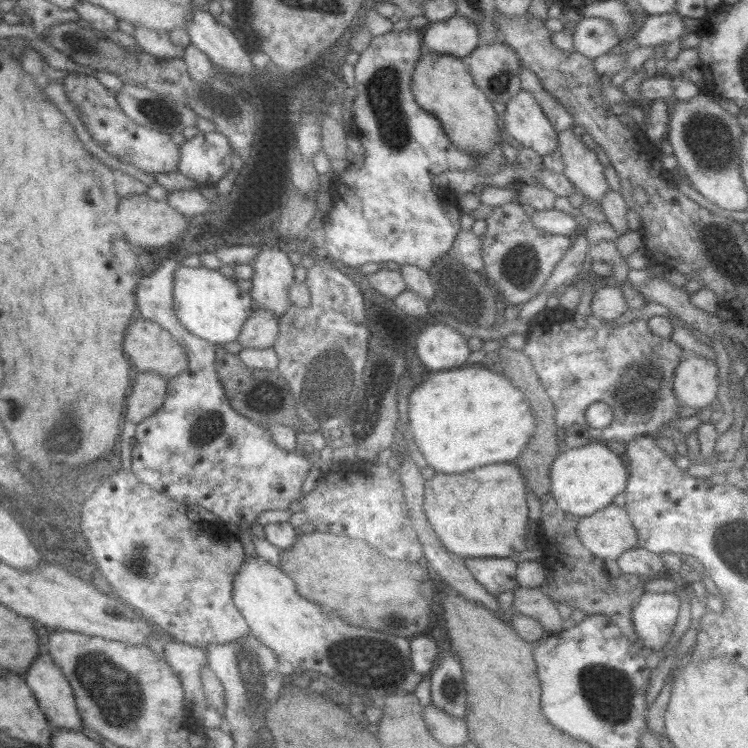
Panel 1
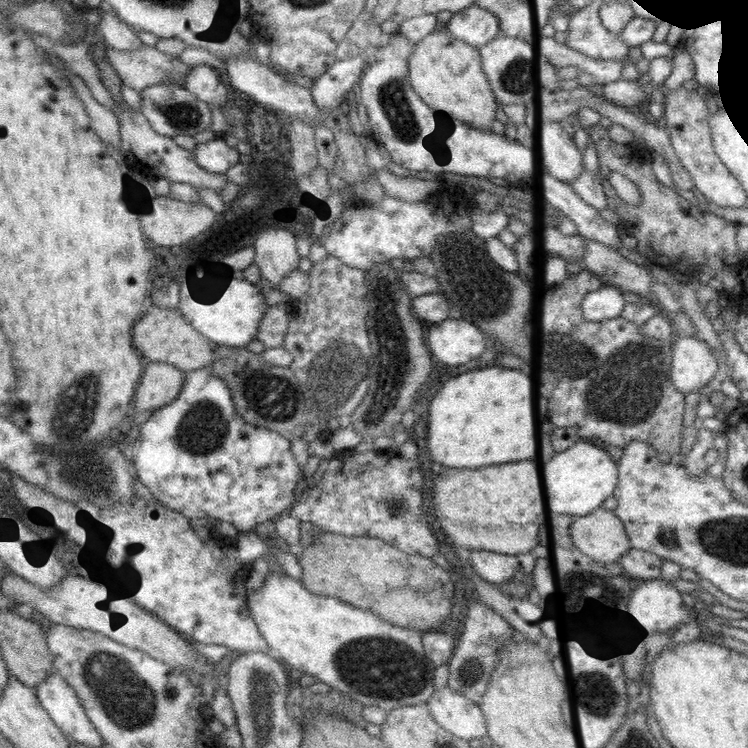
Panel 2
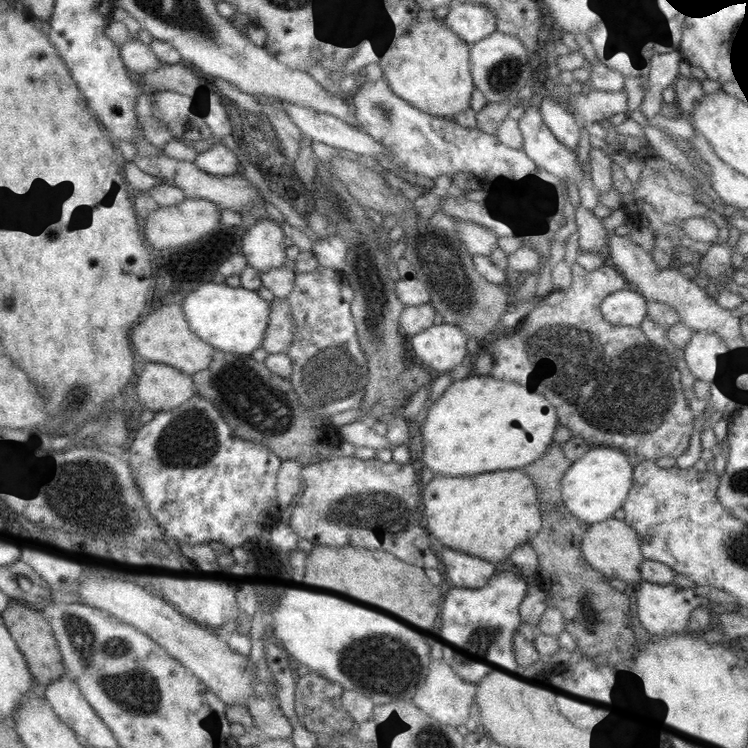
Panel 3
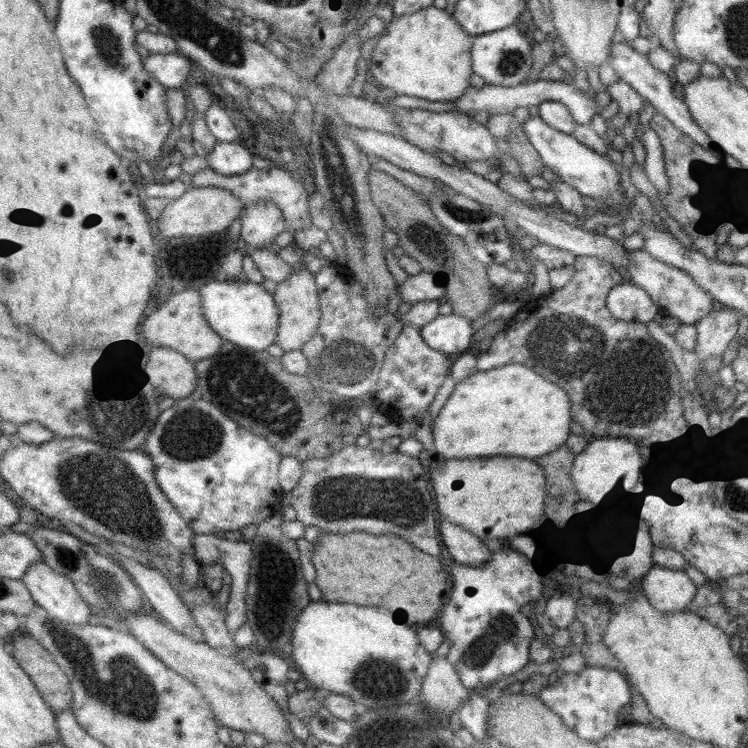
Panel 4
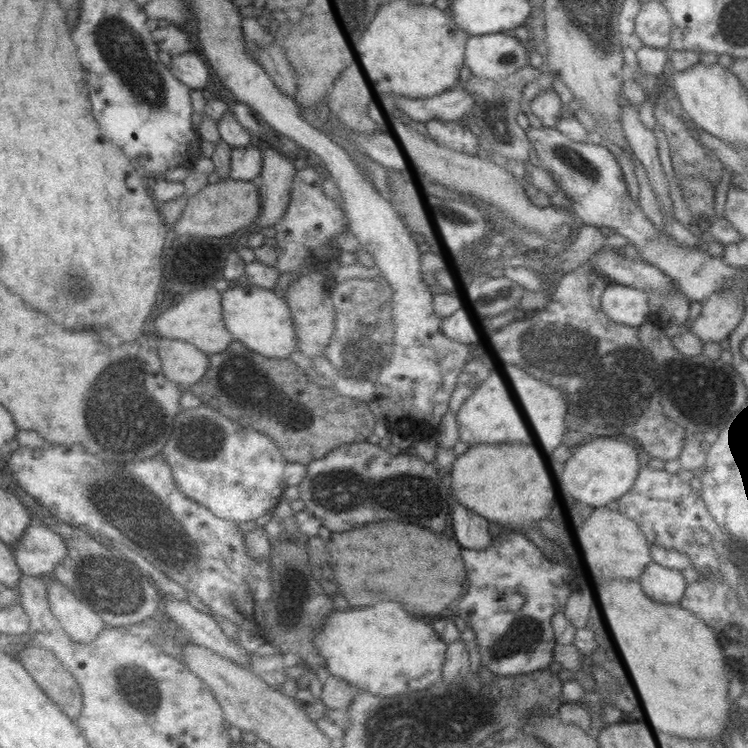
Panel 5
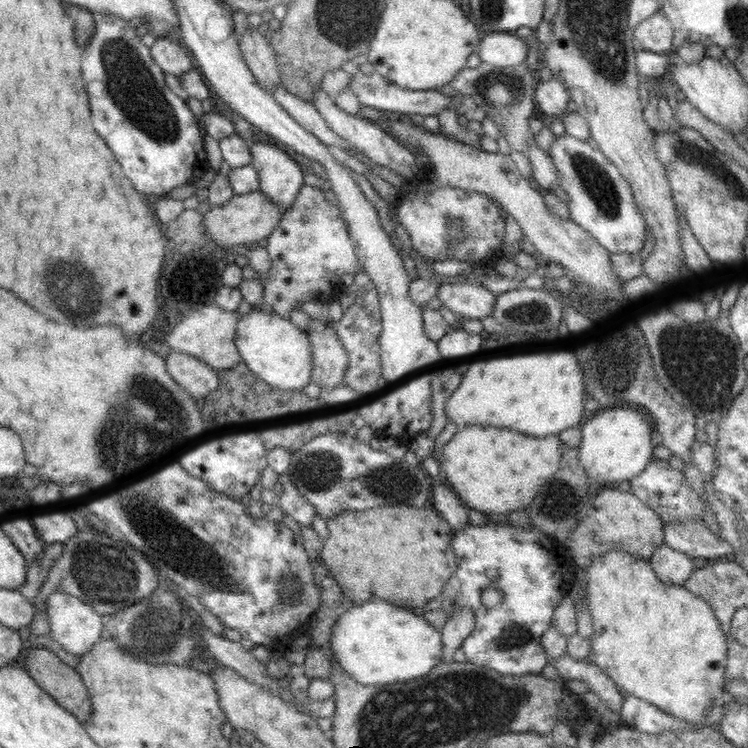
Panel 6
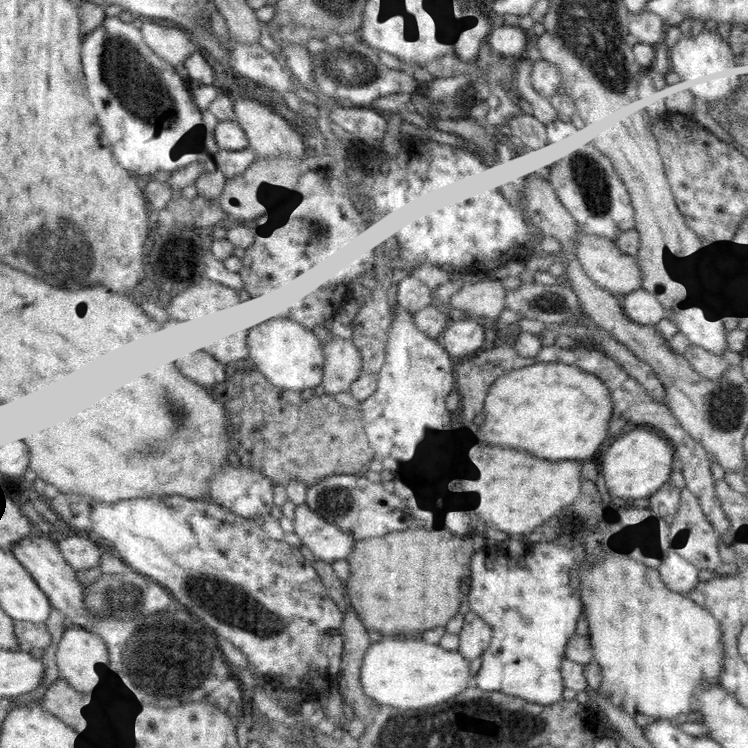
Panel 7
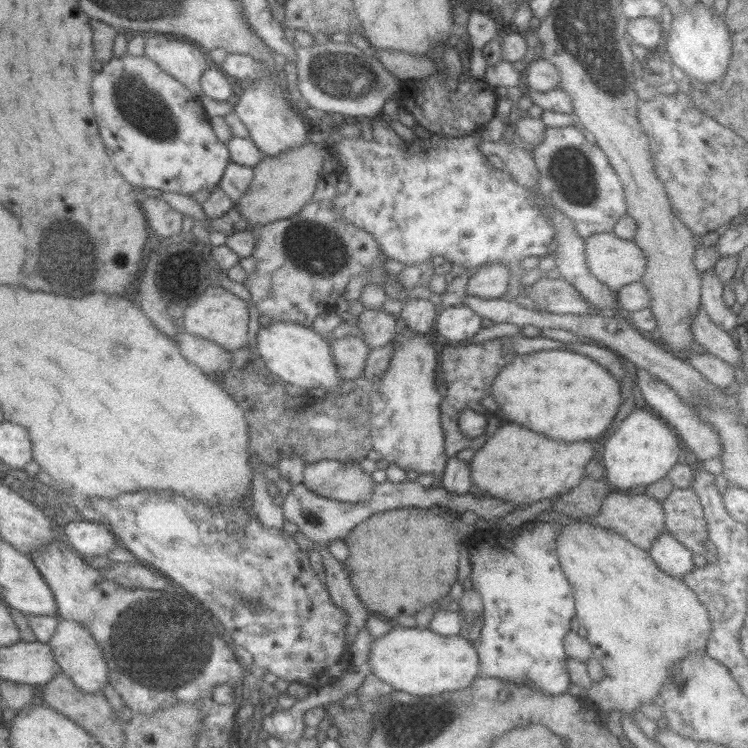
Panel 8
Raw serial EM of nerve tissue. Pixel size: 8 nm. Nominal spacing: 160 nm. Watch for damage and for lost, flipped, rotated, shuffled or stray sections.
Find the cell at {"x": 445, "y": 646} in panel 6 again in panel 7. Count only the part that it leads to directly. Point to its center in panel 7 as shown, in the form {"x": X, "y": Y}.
{"x": 474, "y": 640}

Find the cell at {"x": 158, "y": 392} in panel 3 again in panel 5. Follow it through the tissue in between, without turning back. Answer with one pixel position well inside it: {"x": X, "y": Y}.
{"x": 181, "y": 363}

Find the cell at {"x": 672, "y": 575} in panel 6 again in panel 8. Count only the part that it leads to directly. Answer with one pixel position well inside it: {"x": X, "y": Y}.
{"x": 670, "y": 556}

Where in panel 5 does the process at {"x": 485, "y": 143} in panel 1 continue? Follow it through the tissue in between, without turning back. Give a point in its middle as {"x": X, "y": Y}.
{"x": 411, "y": 51}

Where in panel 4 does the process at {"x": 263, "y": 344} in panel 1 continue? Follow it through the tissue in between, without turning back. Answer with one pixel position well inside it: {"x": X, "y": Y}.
{"x": 297, "y": 298}

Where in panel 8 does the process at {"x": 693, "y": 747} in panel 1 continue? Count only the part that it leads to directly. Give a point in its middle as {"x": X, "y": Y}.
{"x": 640, "y": 623}

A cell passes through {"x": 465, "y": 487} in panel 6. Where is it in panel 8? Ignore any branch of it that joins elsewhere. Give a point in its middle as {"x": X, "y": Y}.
{"x": 515, "y": 465}

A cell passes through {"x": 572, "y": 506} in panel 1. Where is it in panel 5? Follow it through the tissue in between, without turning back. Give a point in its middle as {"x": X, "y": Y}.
{"x": 602, "y": 472}

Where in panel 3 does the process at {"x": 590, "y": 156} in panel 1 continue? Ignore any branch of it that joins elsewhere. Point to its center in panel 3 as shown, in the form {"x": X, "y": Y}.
{"x": 565, "y": 129}

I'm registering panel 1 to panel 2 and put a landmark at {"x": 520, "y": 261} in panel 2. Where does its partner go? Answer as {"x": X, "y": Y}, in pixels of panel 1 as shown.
{"x": 498, "y": 262}

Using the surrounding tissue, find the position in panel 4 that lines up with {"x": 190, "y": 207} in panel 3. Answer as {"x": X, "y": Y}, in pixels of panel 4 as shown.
{"x": 192, "y": 202}

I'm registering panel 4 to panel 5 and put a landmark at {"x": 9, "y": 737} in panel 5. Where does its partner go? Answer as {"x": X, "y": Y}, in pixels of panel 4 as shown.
{"x": 7, "y": 738}

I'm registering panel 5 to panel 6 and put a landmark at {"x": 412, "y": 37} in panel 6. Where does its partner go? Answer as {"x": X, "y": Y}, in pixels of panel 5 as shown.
{"x": 401, "y": 37}

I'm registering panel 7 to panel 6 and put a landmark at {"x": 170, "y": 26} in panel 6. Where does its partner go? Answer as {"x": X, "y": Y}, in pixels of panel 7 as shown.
{"x": 161, "y": 6}

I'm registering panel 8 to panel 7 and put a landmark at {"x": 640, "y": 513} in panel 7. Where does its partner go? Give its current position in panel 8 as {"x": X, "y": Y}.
{"x": 636, "y": 504}

